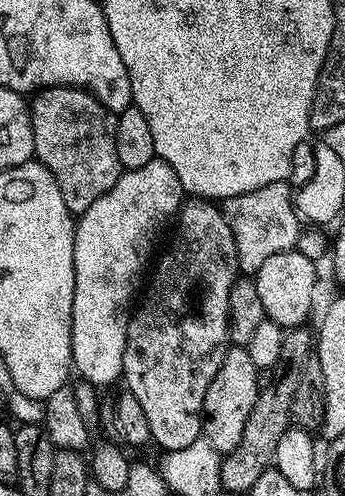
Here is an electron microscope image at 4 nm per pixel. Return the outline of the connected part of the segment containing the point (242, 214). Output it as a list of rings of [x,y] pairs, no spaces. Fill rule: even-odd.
[[[287,181],[266,184],[266,188],[258,188],[254,192],[246,192],[238,196],[230,196],[223,199],[222,213],[230,224],[230,232],[234,234],[236,245],[236,265],[245,275],[255,275],[270,256],[275,253],[282,253],[295,247],[297,238],[302,233],[302,219],[296,212],[293,187],[288,187]]]

